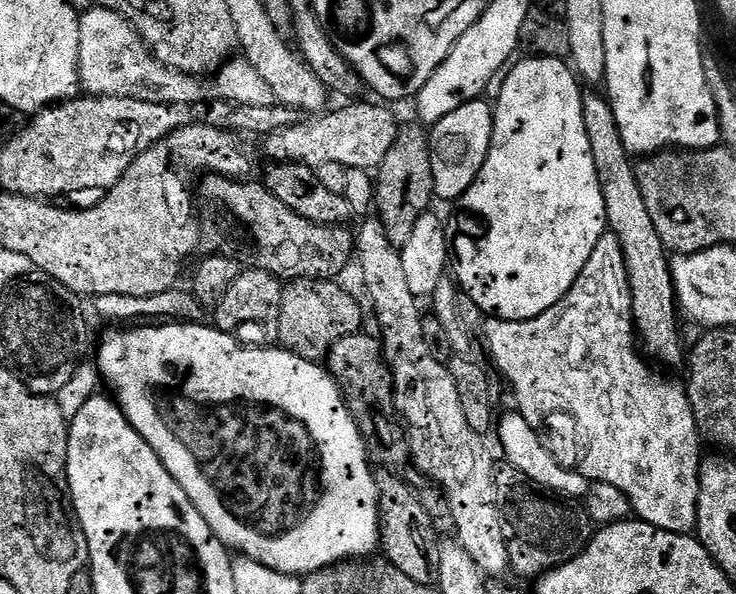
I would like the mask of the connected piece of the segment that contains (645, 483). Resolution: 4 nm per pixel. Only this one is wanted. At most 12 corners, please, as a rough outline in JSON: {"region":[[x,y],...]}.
{"region":[[626,258],[485,319],[517,413],[650,526],[695,533],[687,387],[638,351]]}

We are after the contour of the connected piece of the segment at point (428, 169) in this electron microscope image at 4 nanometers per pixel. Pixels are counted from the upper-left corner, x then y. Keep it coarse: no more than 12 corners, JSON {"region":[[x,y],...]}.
{"region":[[404,124],[375,173],[374,212],[402,246],[434,204],[430,136]]}

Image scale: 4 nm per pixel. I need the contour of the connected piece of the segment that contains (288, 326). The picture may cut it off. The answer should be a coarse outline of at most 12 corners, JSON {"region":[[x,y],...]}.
{"region":[[331,280],[284,284],[279,343],[320,362],[361,331],[360,304]]}

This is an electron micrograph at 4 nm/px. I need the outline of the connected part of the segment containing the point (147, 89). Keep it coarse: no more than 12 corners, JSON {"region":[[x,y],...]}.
{"region":[[122,14],[80,16],[90,96],[199,104],[203,79],[158,62]]}

